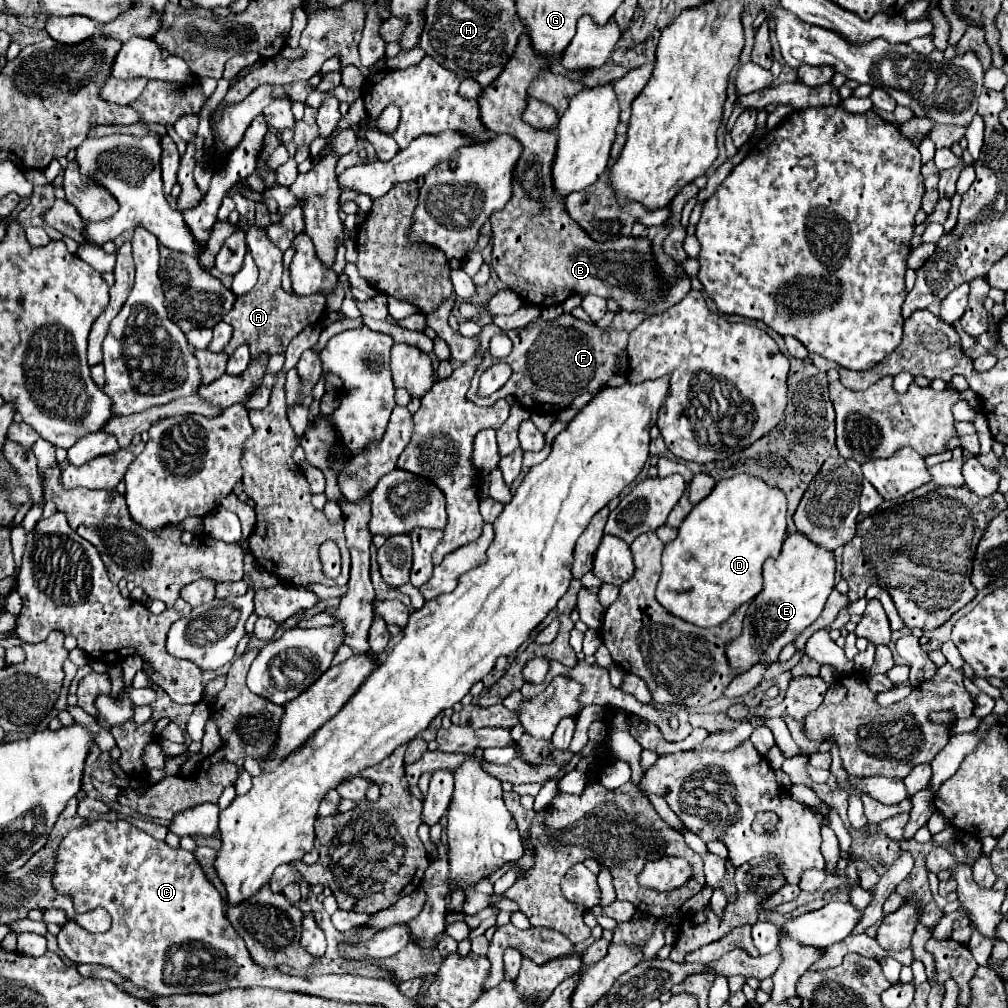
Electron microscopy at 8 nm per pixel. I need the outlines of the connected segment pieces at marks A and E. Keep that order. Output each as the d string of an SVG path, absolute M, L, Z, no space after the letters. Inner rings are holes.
M256 226L248 228L246 244L252 250L254 262L260 270L260 278L258 278L258 284L254 286L254 290L244 296L238 296L232 312L228 312L228 316L224 316L224 322L234 328L234 336L232 336L230 344L224 348L224 352L232 354L240 344L248 344L252 356L258 356L260 352L280 354L290 344L290 340L298 332L302 332L302 328L306 328L308 324L320 322L320 318L326 310L326 298L324 296L300 298L300 296L288 294L282 288L282 252L266 238L264 230L260 230ZM312 314L314 314L314 320L312 320Z
M802 532L786 536L780 554L764 562L764 588L748 608L740 640L734 640L734 644L728 646L728 658L732 664L736 664L736 668L750 670L758 662L776 662L778 652L820 616L826 598L834 590L834 578L834 552L812 544L812 540Z

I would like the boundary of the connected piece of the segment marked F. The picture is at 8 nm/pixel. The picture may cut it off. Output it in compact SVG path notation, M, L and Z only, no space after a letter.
M456 295L450 296L444 301L444 304L434 312L434 316L426 316L428 318L428 326L448 342L450 350L452 350L452 359L458 361L468 361L474 358L472 354L480 348L482 350L482 362L476 368L472 378L472 386L468 390L468 398L479 406L491 406L512 394L522 406L534 410L534 408L542 408L548 414L556 414L564 408L568 408L568 404L584 394L598 394L602 388L608 386L608 380L622 376L622 368L620 368L620 352L624 352L628 348L628 332L626 330L610 330L610 328L600 328L600 334L594 334L594 324L582 322L578 318L574 318L572 314L560 314L554 320L542 320L536 318L532 320L528 326L522 326L518 330L510 330L508 336L514 342L514 350L508 358L498 360L498 362L506 362L512 368L512 376L506 382L504 388L496 390L490 397L478 397L480 374L490 368L496 358L490 356L488 352L488 342L494 334L500 334L502 330L498 330L496 324L484 326L482 332L478 334L478 338L467 338L456 334L449 322L449 315L454 306Z

